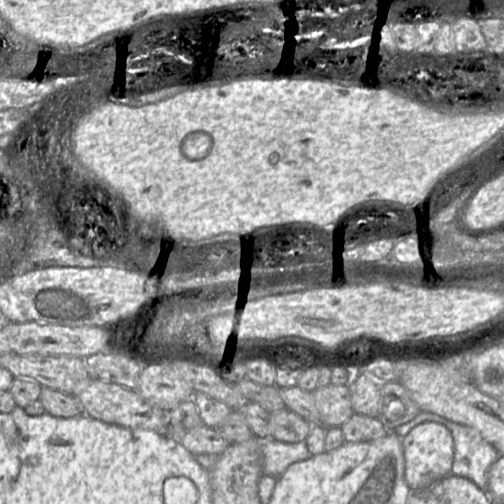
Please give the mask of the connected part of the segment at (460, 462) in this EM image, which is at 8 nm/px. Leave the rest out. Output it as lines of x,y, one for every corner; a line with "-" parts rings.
420,411
420,413
414,419
396,427
390,432
395,433
399,438
402,439
411,429
423,422
436,422
444,425
450,431
454,445
454,457
450,474
466,478
472,481
482,491
486,491
488,469
499,458
500,454
498,451
491,444
485,441
479,431
475,428
451,422
431,412

